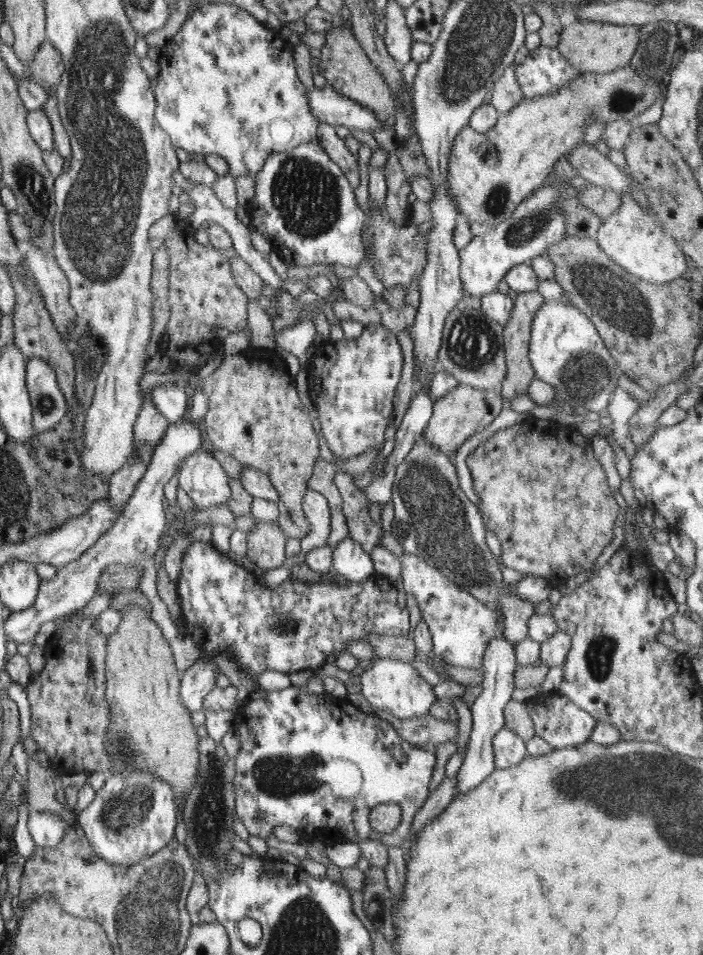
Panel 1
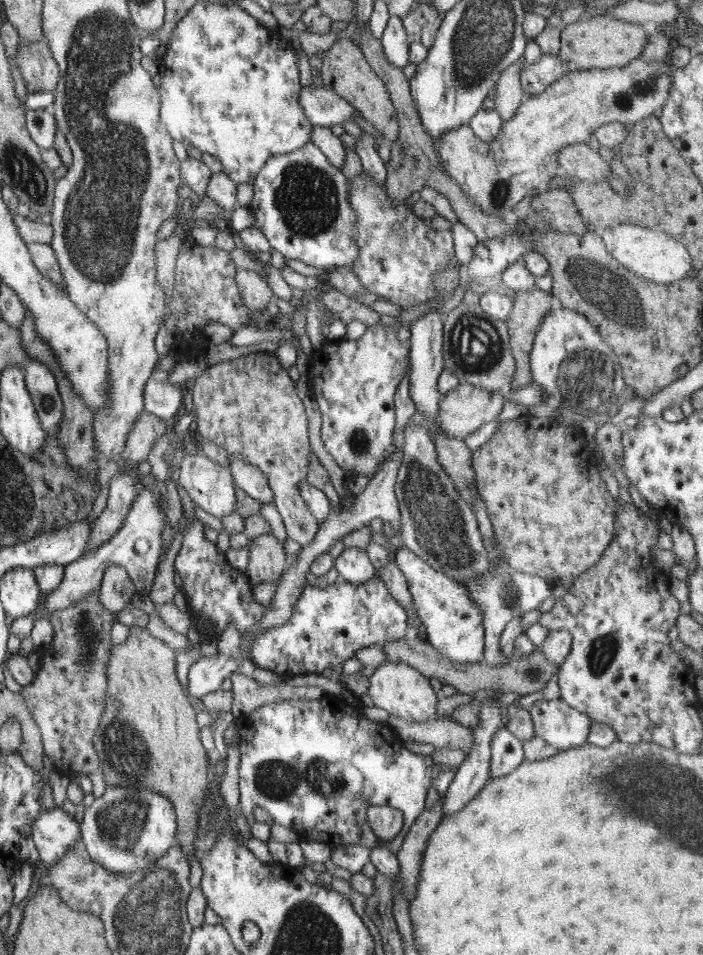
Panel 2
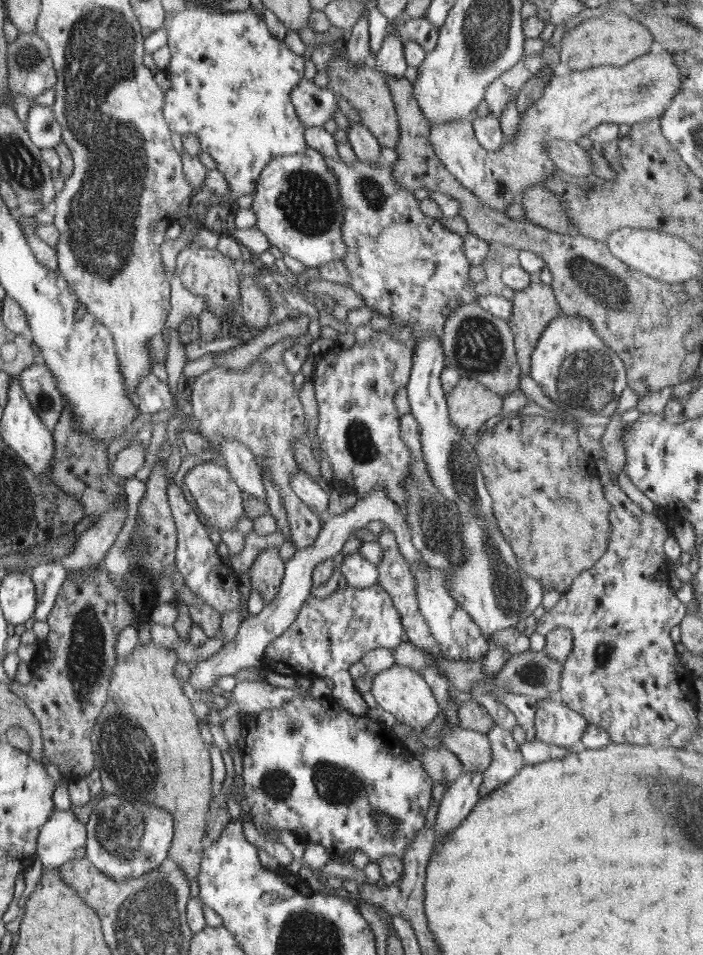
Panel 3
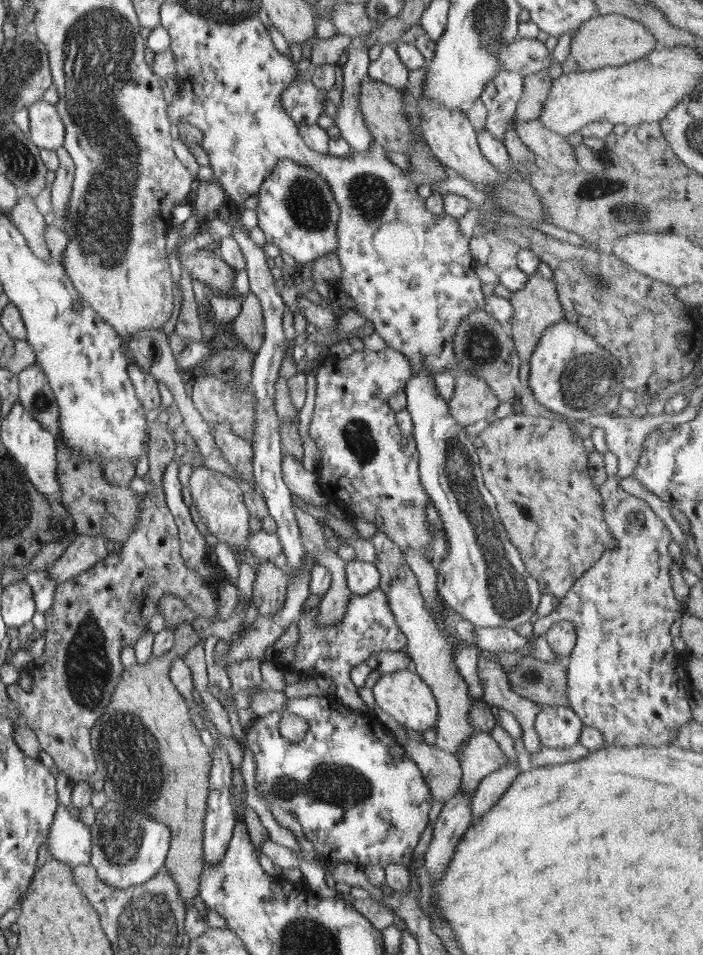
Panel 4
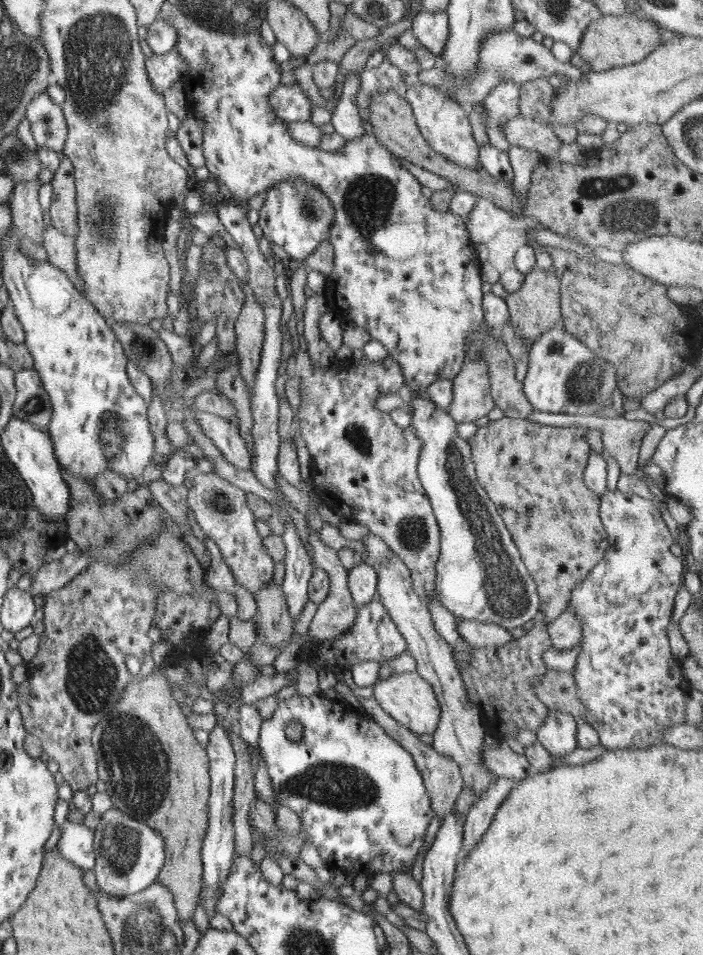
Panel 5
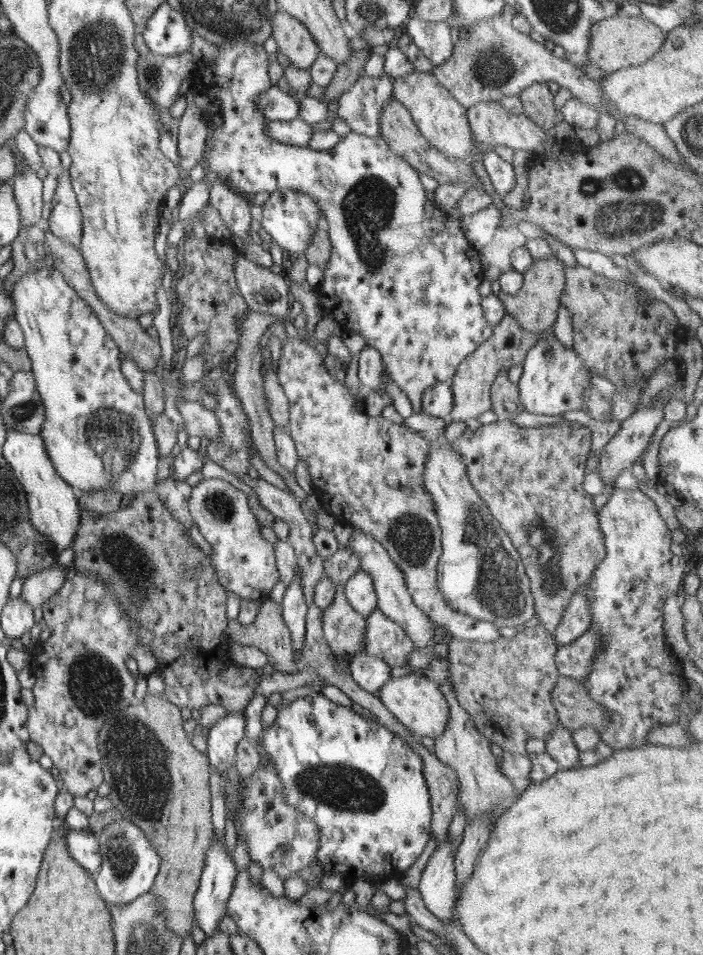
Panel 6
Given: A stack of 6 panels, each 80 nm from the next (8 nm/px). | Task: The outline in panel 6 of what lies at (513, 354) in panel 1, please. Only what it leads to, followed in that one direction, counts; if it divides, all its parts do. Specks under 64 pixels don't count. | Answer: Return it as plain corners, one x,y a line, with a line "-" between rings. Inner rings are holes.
556,255
549,258
535,260
523,274
523,285
516,294
508,294
500,290
498,296
505,304
505,309
512,314
514,320
522,330
530,331
530,334
542,334
547,327
554,326
558,316
558,307
561,304
561,294
565,285
563,263

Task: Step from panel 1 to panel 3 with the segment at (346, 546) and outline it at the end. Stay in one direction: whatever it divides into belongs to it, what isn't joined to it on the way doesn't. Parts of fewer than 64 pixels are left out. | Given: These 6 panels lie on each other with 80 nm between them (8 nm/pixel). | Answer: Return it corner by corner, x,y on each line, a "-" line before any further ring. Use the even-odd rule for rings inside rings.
358,550
343,557
341,576
342,584
368,588
378,582
379,572
377,566
368,562

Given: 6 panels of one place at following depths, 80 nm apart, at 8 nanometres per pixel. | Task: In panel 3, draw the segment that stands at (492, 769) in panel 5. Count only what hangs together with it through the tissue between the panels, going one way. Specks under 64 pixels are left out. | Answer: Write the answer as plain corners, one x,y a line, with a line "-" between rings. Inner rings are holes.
446,725
437,737
441,738
441,747
450,749
458,756
464,771
484,772
492,762
487,734

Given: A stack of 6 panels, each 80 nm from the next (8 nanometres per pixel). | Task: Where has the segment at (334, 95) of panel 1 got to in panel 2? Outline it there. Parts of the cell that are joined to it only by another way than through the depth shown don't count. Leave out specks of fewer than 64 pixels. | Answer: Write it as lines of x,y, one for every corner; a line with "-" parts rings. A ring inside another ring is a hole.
310,84
301,87
300,104
314,127
330,127
344,122
354,122
358,110
344,100
333,88

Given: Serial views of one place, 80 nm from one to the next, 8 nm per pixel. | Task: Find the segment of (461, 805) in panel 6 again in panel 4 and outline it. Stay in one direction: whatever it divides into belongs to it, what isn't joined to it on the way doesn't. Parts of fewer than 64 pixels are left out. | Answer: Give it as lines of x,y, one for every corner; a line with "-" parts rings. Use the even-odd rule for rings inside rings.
377,532
370,539
376,549
374,564
380,573
379,587
387,594
389,607
394,613
394,620
407,638
405,648
408,656
415,662
414,671
428,684
439,708
435,745
457,756
459,746
476,733
469,723
469,710
476,698
469,694
467,682
459,673
459,668
453,660
451,645
439,631
433,616
425,606
419,580
406,562
404,552
387,537
386,533

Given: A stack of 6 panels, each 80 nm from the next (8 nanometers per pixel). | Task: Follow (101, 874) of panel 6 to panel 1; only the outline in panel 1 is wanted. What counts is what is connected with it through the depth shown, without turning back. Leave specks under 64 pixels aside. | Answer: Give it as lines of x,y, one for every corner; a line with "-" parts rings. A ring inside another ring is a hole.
138,767
108,775
105,785
95,792
94,800
78,812
78,823
98,858
116,866
134,866
175,837
177,826
175,794
169,782

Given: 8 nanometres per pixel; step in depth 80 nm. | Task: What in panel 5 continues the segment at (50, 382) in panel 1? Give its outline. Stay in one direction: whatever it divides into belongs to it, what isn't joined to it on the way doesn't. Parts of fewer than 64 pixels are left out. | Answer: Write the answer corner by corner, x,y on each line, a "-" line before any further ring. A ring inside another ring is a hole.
34,369
19,371
15,374
14,386
16,398
12,405
12,418
26,420
36,429
48,433
52,409
38,372

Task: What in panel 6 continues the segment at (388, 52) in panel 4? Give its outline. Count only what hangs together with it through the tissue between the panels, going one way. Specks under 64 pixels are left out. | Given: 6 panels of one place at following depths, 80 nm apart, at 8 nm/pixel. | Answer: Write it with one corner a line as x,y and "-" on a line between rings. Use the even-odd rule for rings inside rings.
386,73
382,76
369,77
362,74
359,79
347,90
339,96
339,105
336,117
340,117
347,122
350,130
354,133
365,134
369,137
379,136
379,118
382,107
387,105
393,97
393,78

